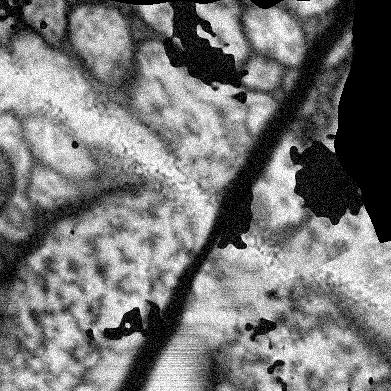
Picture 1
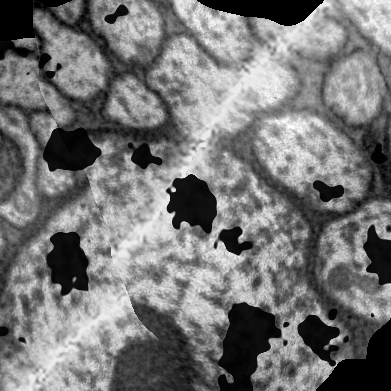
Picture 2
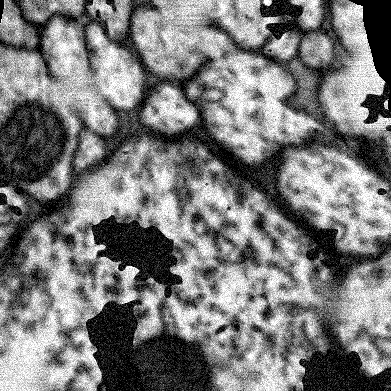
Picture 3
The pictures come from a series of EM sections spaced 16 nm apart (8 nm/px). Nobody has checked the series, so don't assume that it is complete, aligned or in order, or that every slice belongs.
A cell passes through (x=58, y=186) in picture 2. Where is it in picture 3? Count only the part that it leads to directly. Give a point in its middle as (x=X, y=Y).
(x=90, y=152)

